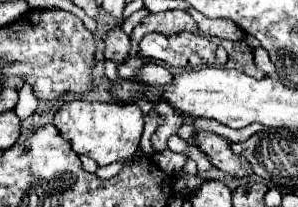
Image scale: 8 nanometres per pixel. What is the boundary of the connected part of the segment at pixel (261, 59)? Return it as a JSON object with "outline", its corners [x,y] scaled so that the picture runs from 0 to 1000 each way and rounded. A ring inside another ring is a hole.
{"outline":[[[862,227],[862,237],[856,237],[856,304],[862,304],[862,324],[869,324],[876,343],[889,343],[896,362],[930,353],[930,324],[916,314],[916,295],[903,285],[903,256],[896,256],[883,227]]]}

